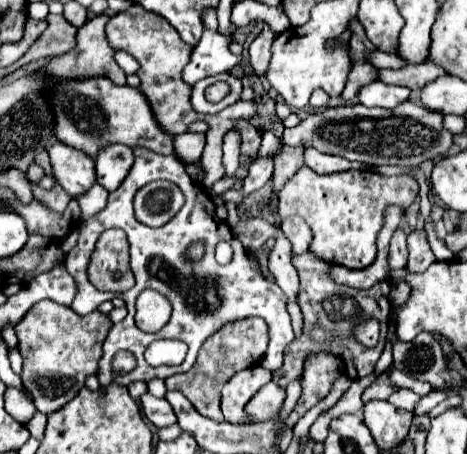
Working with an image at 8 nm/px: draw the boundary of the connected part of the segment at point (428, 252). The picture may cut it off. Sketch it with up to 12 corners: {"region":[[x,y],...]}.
{"region":[[424,230],[408,235],[410,272],[424,272],[436,258]]}

